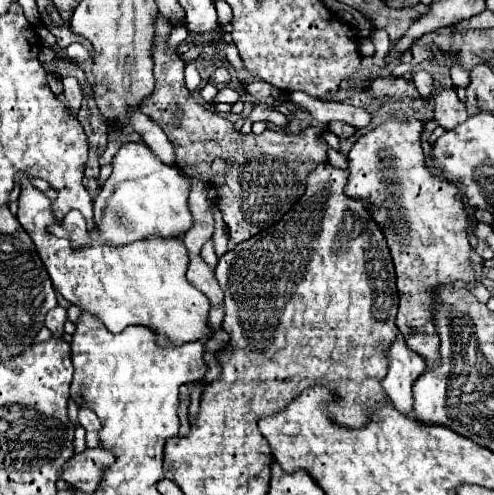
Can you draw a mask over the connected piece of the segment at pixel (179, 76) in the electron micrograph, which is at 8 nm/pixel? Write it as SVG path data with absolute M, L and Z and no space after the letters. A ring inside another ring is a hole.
M158 15L154 21L154 29L156 43L152 45L152 61L156 89L144 103L140 103L140 111L154 119L166 131L170 143L174 145L176 163L182 167L184 173L220 189L216 205L224 215L224 223L228 229L228 249L232 249L244 239L250 239L252 235L276 223L304 193L308 171L316 167L316 163L326 161L328 145L320 137L322 129L326 127L314 125L302 129L300 133L290 133L284 127L270 127L260 135L244 135L236 131L232 121L200 105L186 88L185 62L178 54L166 52L168 35L172 31L168 19ZM176 122L180 123L178 127L174 126ZM214 157L224 157L228 161L224 173L212 173L210 163Z

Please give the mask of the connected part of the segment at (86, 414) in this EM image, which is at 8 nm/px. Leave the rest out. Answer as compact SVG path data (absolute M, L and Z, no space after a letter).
M80 409L78 413L78 419L80 419L80 425L86 429L86 431L100 431L102 429L102 423L98 419L98 415L90 409Z

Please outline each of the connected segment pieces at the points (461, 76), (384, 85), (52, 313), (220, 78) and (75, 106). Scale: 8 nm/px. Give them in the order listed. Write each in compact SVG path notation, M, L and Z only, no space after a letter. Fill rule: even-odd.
M454 63L454 65L450 67L450 77L452 77L452 81L454 81L454 87L468 87L468 83L470 83L470 71L464 69L464 67L458 65L458 63Z
M376 77L372 79L372 87L368 87L374 97L408 97L408 99L418 99L420 93L414 85L414 81L404 79L404 77Z
M56 305L54 309L50 309L46 313L46 319L44 319L44 327L48 327L56 337L64 333L64 321L66 321L66 309Z
M216 67L216 69L212 71L212 75L210 75L210 81L222 87L222 85L232 83L232 75L230 75L230 71L228 71L226 67Z
M64 77L62 83L64 83L64 99L66 99L66 107L68 107L70 115L76 117L78 111L80 111L82 99L84 99L82 87L80 87L80 83L78 83L74 77Z

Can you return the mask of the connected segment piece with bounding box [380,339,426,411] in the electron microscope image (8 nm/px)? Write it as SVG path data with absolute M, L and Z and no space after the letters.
M396 339L388 347L386 357L388 357L388 373L380 383L386 395L390 397L390 401L396 403L400 411L410 411L412 409L412 389L410 387L416 375L424 373L426 361L418 353L410 351L402 339Z

